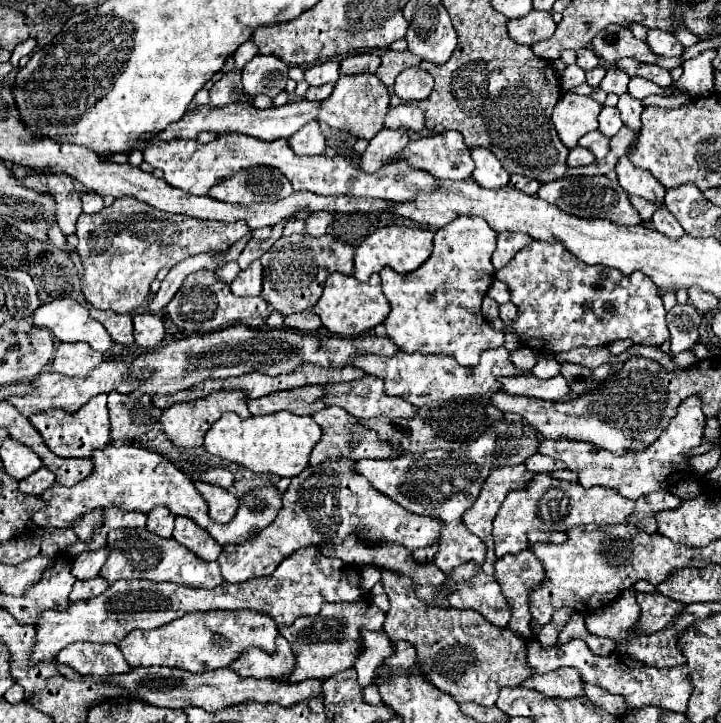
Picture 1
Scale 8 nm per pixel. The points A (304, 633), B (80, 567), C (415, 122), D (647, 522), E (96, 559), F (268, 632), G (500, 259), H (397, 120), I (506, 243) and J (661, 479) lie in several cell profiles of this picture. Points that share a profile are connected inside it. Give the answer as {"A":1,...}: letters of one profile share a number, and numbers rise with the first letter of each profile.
{"A":1,"B":2,"C":3,"D":4,"E":2,"F":5,"G":6,"H":3,"I":6,"J":7}

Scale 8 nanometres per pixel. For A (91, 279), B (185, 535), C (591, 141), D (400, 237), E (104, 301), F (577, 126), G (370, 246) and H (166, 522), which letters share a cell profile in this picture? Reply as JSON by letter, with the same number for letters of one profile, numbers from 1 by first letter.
{"A":1,"B":2,"C":3,"D":4,"E":1,"F":5,"G":4,"H":6}

